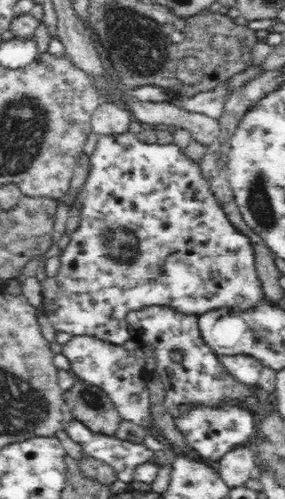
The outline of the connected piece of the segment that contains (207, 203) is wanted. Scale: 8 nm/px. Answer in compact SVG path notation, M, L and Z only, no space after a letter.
M131 132L115 137L103 137L101 135L98 138L99 141L97 141L95 151L90 157L91 169L87 181L79 191L74 204L80 204L82 209L79 228L74 232L72 240L60 256L61 267L59 273L55 277L47 277L40 281L43 291L42 312L47 316L51 327L56 332L68 333L73 338L89 337L91 340L101 341L102 343L123 346L126 341L132 339L126 324L126 314L131 309L140 310L143 307L153 305L171 305L184 313L199 315L222 308L255 312L263 308L263 305L267 305L263 281L257 273L255 248L250 234L231 223L230 218L227 217L226 209L223 208L222 201L219 200L214 186L211 185L211 180L207 178L206 173L203 171L202 162L189 157L185 153L185 148L175 144L175 142L166 145L143 143Z

